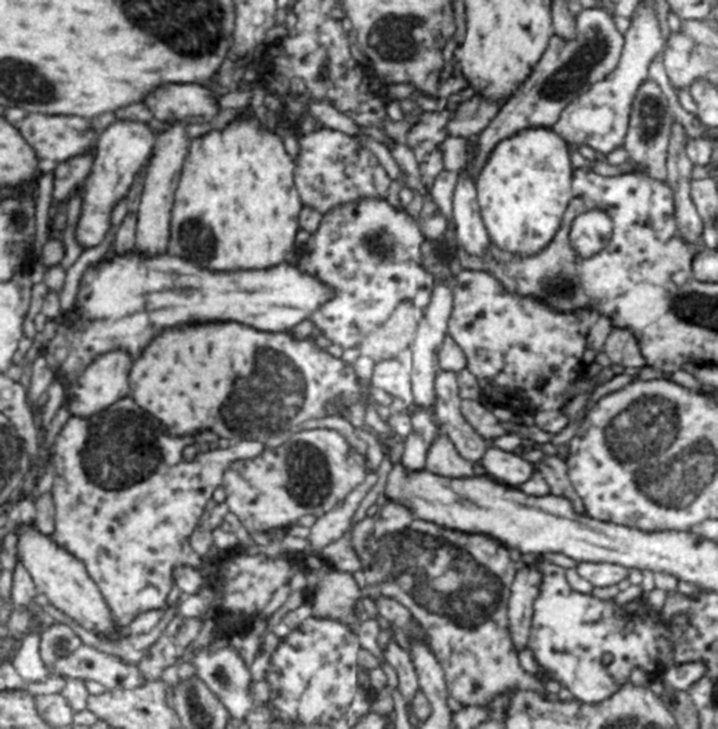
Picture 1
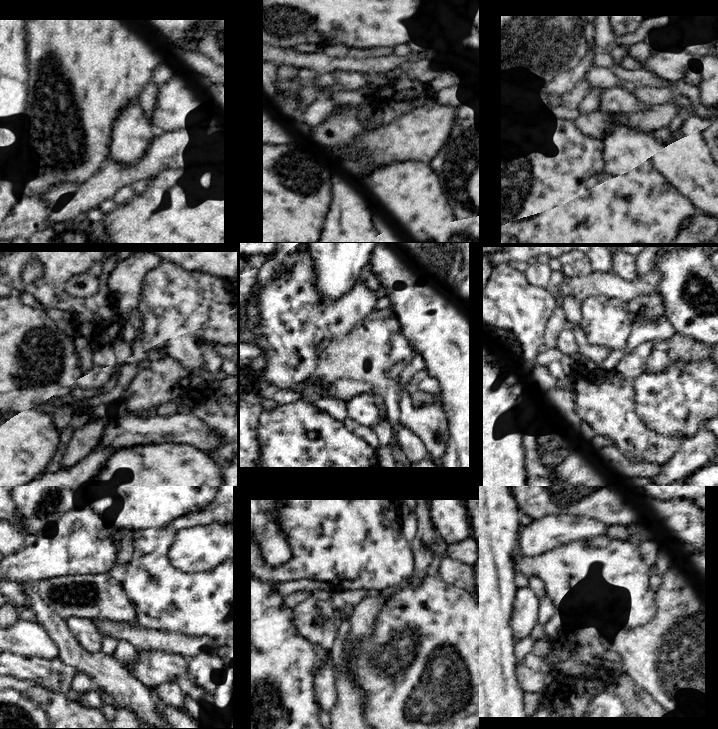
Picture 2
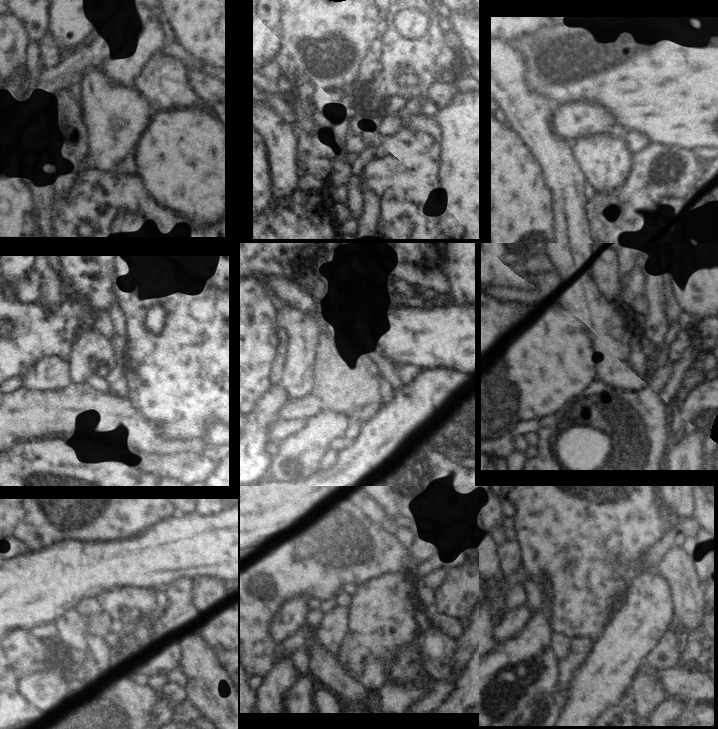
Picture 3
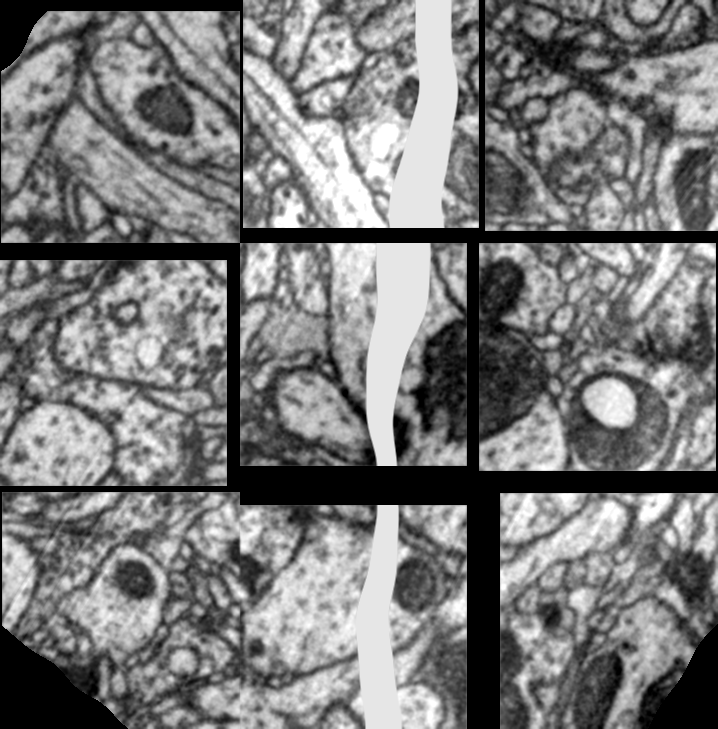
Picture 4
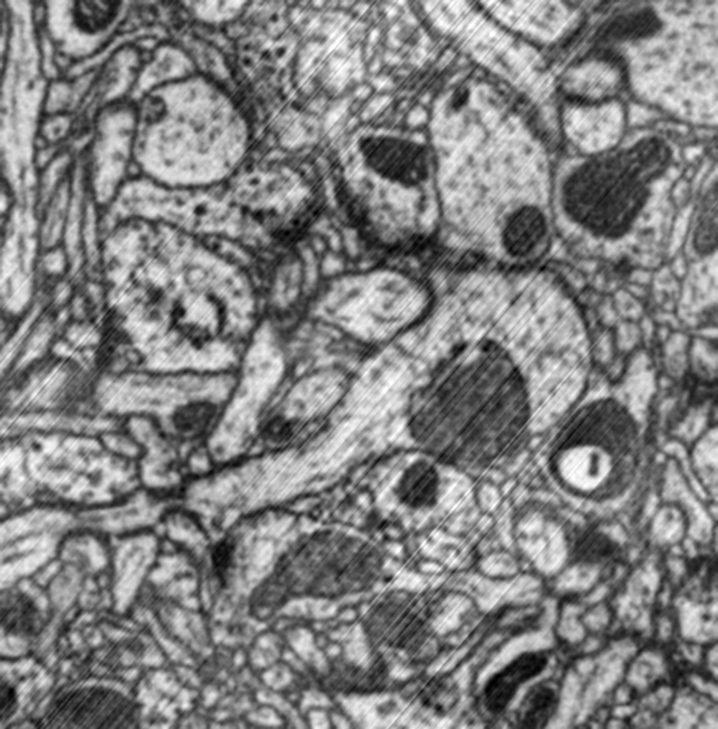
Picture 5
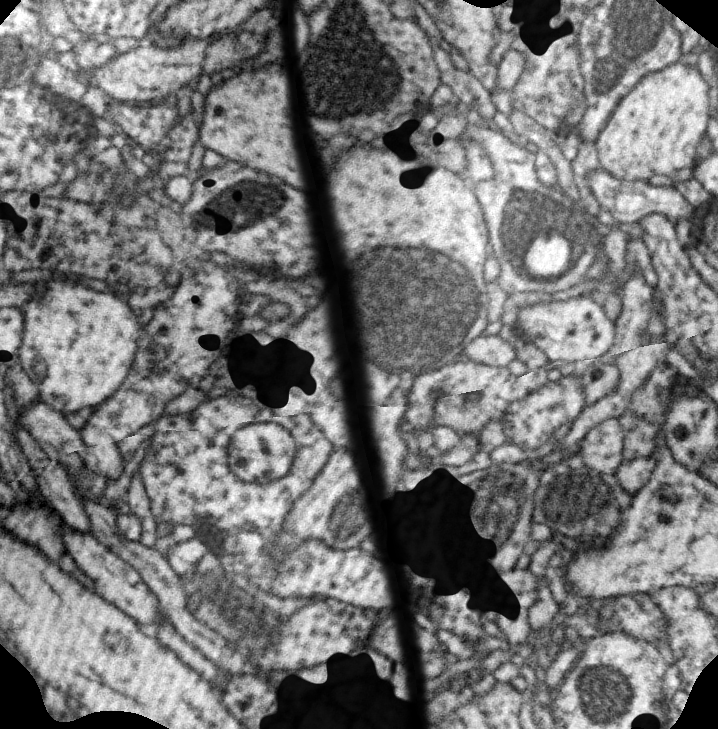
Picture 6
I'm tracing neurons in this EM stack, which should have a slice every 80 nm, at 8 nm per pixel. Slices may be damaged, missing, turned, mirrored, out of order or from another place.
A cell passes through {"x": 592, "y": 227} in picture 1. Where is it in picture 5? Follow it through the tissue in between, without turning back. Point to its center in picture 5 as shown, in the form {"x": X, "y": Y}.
{"x": 140, "y": 256}

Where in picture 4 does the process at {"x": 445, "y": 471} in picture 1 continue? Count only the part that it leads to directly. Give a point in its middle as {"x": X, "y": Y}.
{"x": 305, "y": 249}

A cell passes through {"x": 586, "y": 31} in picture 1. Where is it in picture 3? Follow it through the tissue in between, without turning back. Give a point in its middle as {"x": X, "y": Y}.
{"x": 165, "y": 81}

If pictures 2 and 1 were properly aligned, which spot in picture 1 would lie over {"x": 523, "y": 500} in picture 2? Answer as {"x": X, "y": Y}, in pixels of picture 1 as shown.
{"x": 494, "y": 555}

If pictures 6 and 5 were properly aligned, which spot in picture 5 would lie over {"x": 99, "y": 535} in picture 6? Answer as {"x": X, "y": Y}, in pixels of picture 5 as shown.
{"x": 41, "y": 248}

